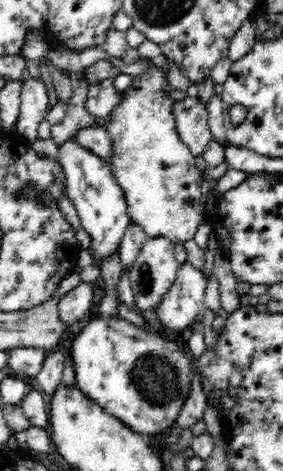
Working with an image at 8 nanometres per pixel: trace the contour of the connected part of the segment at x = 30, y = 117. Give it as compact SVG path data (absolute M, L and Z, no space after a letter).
M33 77L24 79L22 90L20 90L20 100L16 132L33 143L37 140L38 124L44 120L48 108L48 92L45 83Z

